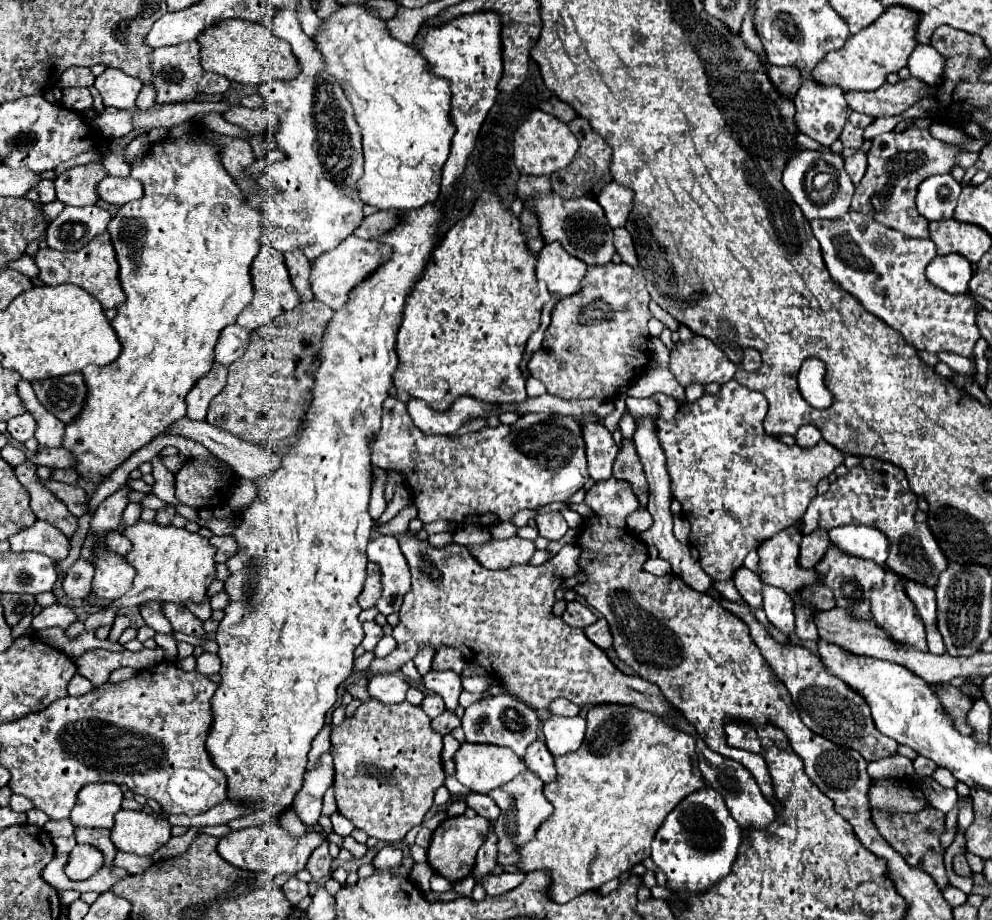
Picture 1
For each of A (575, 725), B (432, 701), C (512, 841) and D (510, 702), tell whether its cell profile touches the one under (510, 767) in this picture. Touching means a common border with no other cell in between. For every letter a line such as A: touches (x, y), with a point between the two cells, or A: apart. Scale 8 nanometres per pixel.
A: apart
B: apart
C: touches (508, 780)
D: touches (496, 745)

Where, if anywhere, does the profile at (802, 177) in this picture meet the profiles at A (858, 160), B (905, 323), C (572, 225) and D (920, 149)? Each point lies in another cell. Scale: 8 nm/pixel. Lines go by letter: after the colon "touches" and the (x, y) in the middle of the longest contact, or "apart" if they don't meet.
A: touches (847, 173)
B: touches (830, 218)
C: apart
D: touches (851, 197)

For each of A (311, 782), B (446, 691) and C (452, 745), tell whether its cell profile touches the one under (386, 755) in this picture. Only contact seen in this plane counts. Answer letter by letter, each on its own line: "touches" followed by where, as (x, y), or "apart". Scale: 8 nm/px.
A: touches (333, 766)
B: apart
C: touches (442, 749)

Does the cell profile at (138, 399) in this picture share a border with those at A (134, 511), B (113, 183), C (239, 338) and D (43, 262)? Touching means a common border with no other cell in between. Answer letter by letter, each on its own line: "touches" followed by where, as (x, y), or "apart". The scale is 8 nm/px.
A: apart
B: touches (143, 190)
C: touches (219, 337)
D: touches (118, 267)

